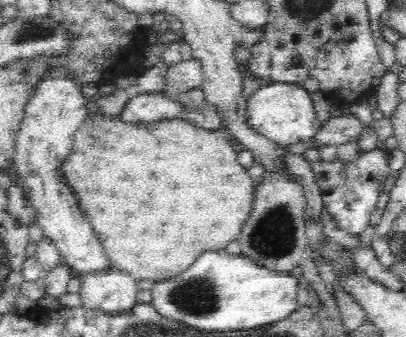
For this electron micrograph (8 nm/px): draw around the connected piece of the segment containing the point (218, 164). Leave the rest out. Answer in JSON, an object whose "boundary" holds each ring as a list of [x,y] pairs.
{"boundary":[[[98,110],[87,114],[74,133],[72,150],[58,172],[62,184],[72,188],[80,213],[90,222],[110,266],[132,275],[137,281],[147,278],[156,282],[184,272],[200,252],[224,248],[230,240],[238,238],[242,224],[248,220],[254,197],[253,181],[236,161],[237,152],[231,141],[230,131],[224,125],[205,129],[180,117],[136,123],[119,116],[109,117]]]}

